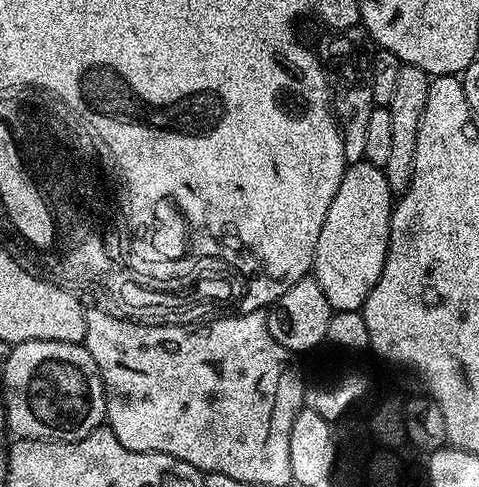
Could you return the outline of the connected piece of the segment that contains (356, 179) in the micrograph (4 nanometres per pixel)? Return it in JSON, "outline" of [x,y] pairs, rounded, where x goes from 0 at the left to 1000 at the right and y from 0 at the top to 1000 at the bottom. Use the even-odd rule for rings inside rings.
{"outline":[[[766,331],[720,341],[706,396],[697,396],[681,454],[672,454],[672,478],[664,478],[649,554],[695,641],[752,639],[772,593],[789,585],[810,517],[820,423],[823,394],[795,345]]]}

